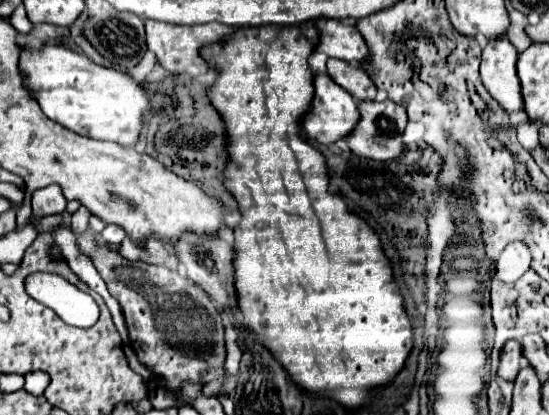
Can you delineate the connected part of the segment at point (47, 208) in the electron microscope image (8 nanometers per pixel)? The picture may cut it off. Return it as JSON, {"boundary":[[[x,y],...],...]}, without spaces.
{"boundary":[[[51,184],[51,186],[45,186],[45,188],[33,192],[31,206],[33,206],[35,218],[63,214],[65,208],[67,208],[67,198],[63,196],[63,192],[57,184]]]}

